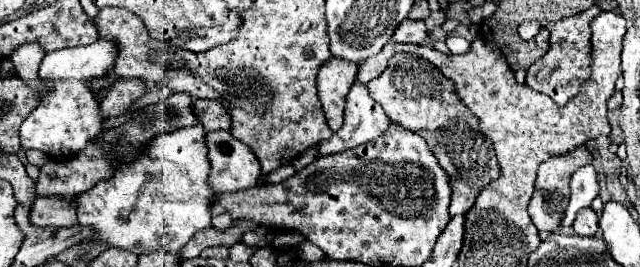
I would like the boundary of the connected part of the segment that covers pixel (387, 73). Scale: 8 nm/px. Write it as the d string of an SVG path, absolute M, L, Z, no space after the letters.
M400 52L390 58L386 70L378 78L368 82L368 90L370 96L382 104L392 122L420 134L426 140L428 148L438 158L438 164L450 176L450 214L466 214L478 192L484 190L500 174L500 170L492 142L478 130L478 120L470 114L470 110L458 102L450 80L446 80L442 72L424 58Z

